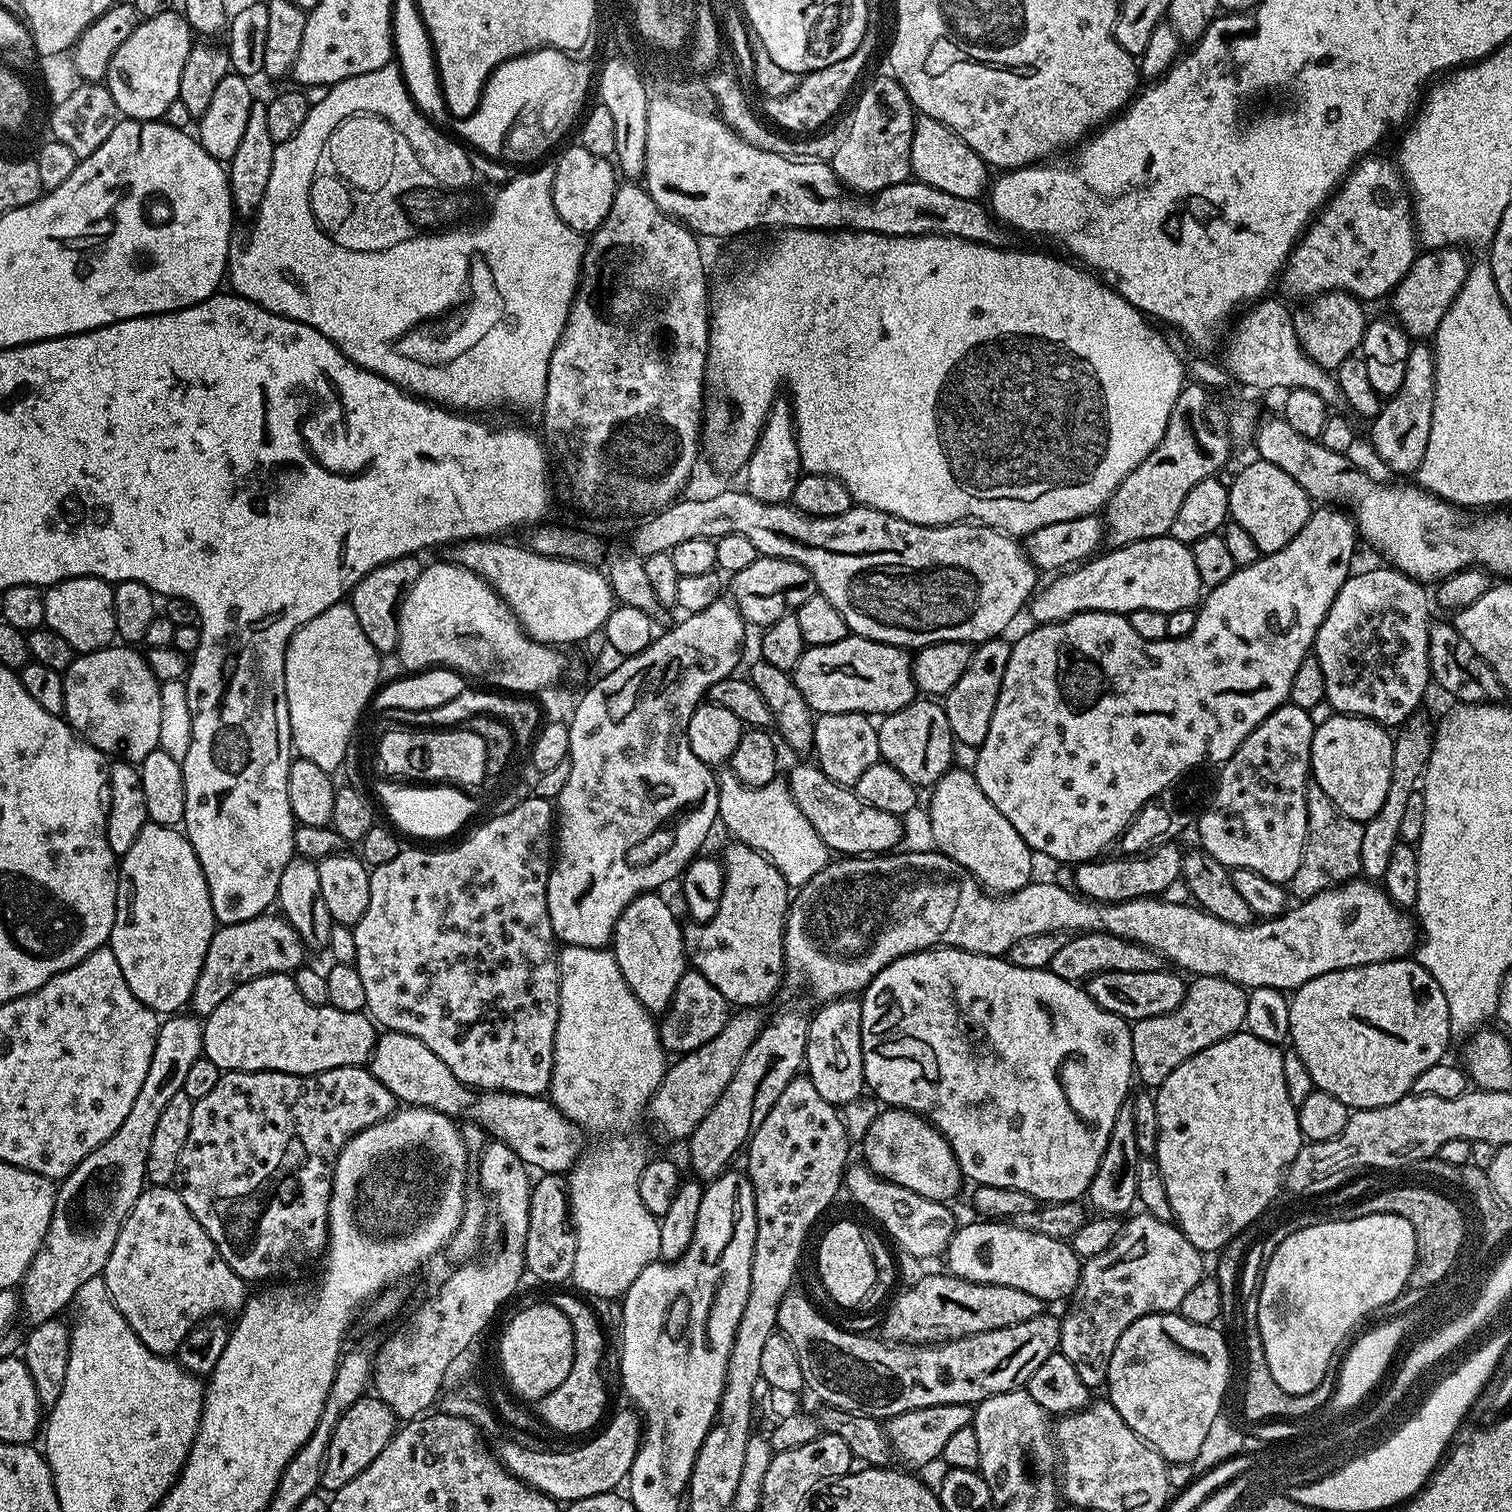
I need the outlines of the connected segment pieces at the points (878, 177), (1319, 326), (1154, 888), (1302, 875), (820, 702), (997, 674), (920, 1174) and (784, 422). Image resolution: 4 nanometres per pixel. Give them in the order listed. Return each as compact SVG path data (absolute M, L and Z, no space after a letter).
M888 74L878 77L858 96L852 120L847 121L846 138L842 138L842 146L838 146L830 161L834 174L845 188L857 194L881 192L886 186L904 184L912 176L910 142L914 138L916 109L903 86Z
M1323 292L1321 296L1314 296L1303 301L1299 309L1293 311L1294 334L1298 334L1298 342L1304 352L1320 368L1334 370L1346 362L1348 356L1359 349L1364 337L1364 327L1369 317L1364 316L1365 305L1349 292Z
M1176 842L1157 844L1139 856L1119 858L1120 860L1104 859L1086 860L1074 868L1075 891L1087 899L1103 904L1121 904L1127 900L1159 897L1175 880L1181 879L1184 870L1184 852Z
M1309 783L1306 794L1306 814L1308 815L1308 841L1302 854L1302 862L1294 878L1290 881L1290 892L1296 895L1297 901L1309 900L1314 894L1322 894L1328 888L1336 888L1339 884L1345 884L1348 880L1355 880L1361 875L1360 862L1362 836L1364 824L1361 821L1350 818L1326 798L1324 791L1315 784Z
M850 634L842 638L842 642L833 642L830 646L805 647L790 675L813 713L887 714L902 710L902 706L917 699L918 689L912 681L913 659L909 649L899 648L897 644L883 644Z
M997 638L975 645L962 678L958 678L958 682L954 682L954 686L948 691L948 695L943 697L942 703L946 710L946 718L950 722L952 738L957 745L965 744L966 747L972 748L971 750L976 750L979 749L982 742L986 742L986 733L990 730L990 718L994 718L994 706L998 706L998 694L1002 690L1002 678L1006 678L1006 662L1010 662L1010 654L1012 653L1012 644L1006 641L1007 639Z
M885 1107L866 1131L862 1145L863 1163L875 1176L906 1186L906 1190L914 1190L914 1194L922 1194L922 1198L948 1202L960 1188L962 1177L954 1150L944 1135L919 1112Z
M777 398L772 403L772 408L768 411L767 418L764 419L764 428L760 432L756 448L752 452L752 457L748 459L746 465L747 472L748 477L745 478L743 487L754 498L758 498L758 502L787 504L791 501L794 494L794 486L800 481L802 469L800 466L800 451L796 441L796 422L792 418L792 406L787 399Z

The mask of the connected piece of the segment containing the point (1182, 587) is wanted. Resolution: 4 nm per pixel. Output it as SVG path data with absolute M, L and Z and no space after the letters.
M1171 534L1158 538L1146 538L1121 548L1112 548L1108 550L1108 553L1106 552L1093 555L1087 562L1049 579L1052 581L1045 588L1043 585L1033 595L1030 601L1030 612L1032 608L1032 616L1036 619L1037 625L1053 624L1059 620L1070 618L1079 612L1127 614L1145 608L1146 610L1170 613L1174 610L1192 608L1201 599L1202 585L1198 578L1198 566L1194 563L1192 549L1189 545L1178 542Z

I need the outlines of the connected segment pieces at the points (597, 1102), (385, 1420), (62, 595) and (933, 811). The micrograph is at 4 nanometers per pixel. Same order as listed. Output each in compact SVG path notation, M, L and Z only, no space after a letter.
M573 944L561 947L560 1005L558 1026L554 1034L554 1062L552 1063L552 1086L550 1099L558 1111L570 1118L585 1133L597 1132L604 1136L592 1149L581 1151L580 1159L567 1173L568 1215L576 1233L576 1253L571 1283L581 1288L585 1297L623 1297L634 1286L634 1278L642 1274L646 1265L659 1257L658 1217L642 1206L640 1179L642 1170L648 1165L650 1153L640 1136L632 1131L640 1124L640 1112L647 1109L652 1095L658 1090L666 1071L666 1053L660 1041L660 1029L653 1013L648 1012L634 998L634 990L626 986L622 970L608 948L583 948Z
M365 1394L361 1400L354 1402L354 1406L343 1412L340 1421L334 1426L326 1450L320 1488L325 1493L335 1494L342 1486L346 1486L346 1482L350 1482L350 1478L362 1474L362 1470L366 1470L366 1466L370 1466L370 1462L374 1462L374 1458L386 1450L397 1427L395 1414L376 1395Z
M71 576L69 580L51 585L44 593L45 625L62 634L77 653L96 652L109 647L117 639L112 589L109 581L98 576Z
M959 766L949 768L946 774L942 774L938 783L932 785L930 795L932 797L928 800L928 828L932 831L933 842L936 843L933 844L935 851L958 862L958 866L966 869L980 883L981 888L993 894L1017 892L1022 886L1030 883L1033 879L1034 853L1022 838L1022 834L1018 834L1018 830L1014 830L1010 822L1006 822L998 806L994 806L994 802L990 802L986 794L982 794L982 786L978 786L975 771L968 769L967 772Z

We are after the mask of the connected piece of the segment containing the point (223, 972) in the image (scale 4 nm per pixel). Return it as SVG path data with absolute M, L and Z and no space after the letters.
M272 915L255 916L246 922L217 927L216 933L210 938L210 950L206 950L198 982L194 982L192 991L190 1008L197 1017L206 1018L218 1010L218 1006L222 1006L222 1002L234 994L236 987L247 980L269 976L272 972L292 974L297 968L305 967L306 949L302 938L283 915Z

